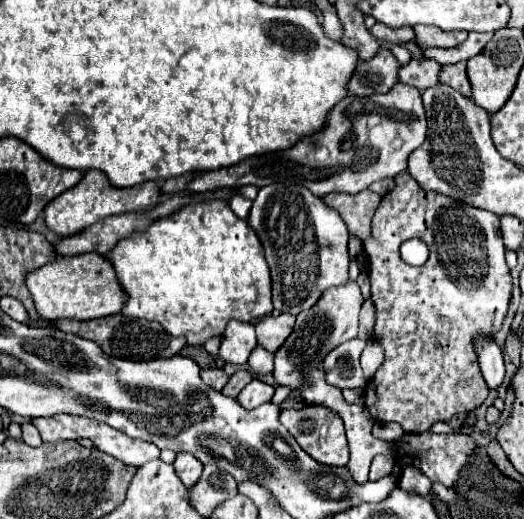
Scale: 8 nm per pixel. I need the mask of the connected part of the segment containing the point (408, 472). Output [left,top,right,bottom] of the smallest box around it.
[399,467,431,497]

